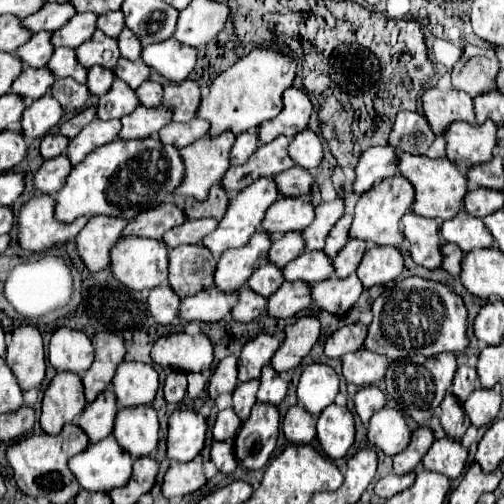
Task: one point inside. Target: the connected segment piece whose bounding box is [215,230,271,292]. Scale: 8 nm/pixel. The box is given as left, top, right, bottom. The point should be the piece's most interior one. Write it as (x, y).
(235, 266)

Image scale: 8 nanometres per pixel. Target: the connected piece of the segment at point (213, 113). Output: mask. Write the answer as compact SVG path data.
M261 48L251 50L245 58L237 60L231 68L227 68L213 80L213 84L209 86L209 94L201 98L195 116L211 124L209 136L219 136L227 130L237 136L245 130L253 130L281 112L281 94L291 86L293 78L295 78L293 56Z

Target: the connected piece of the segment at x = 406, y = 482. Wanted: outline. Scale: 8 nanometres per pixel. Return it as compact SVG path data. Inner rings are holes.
M409 472L409 474L403 474L403 476L397 476L397 474L389 474L385 478L381 478L377 484L375 484L375 494L381 496L381 498L391 498L403 490L407 490L411 484L415 482L415 472Z

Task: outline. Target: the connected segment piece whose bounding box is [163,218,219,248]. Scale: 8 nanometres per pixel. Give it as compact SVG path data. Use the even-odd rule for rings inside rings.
M205 218L205 220L187 220L181 226L171 228L169 232L163 234L163 242L167 244L167 248L175 248L181 244L199 244L209 232L213 232L213 228L217 226L217 220Z

